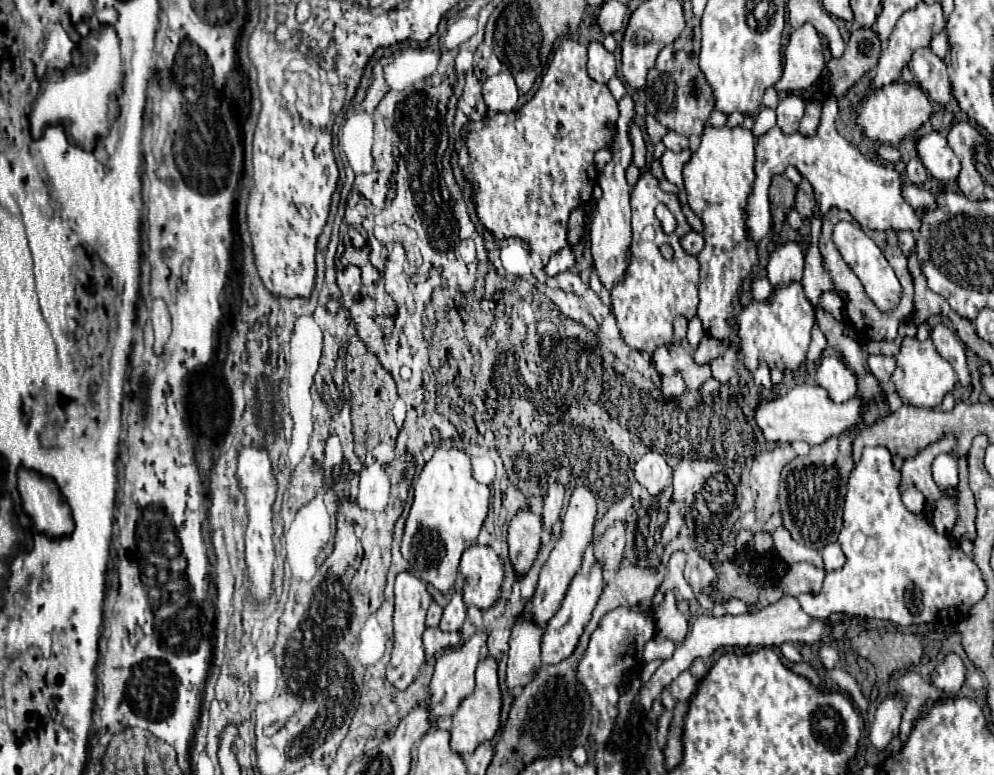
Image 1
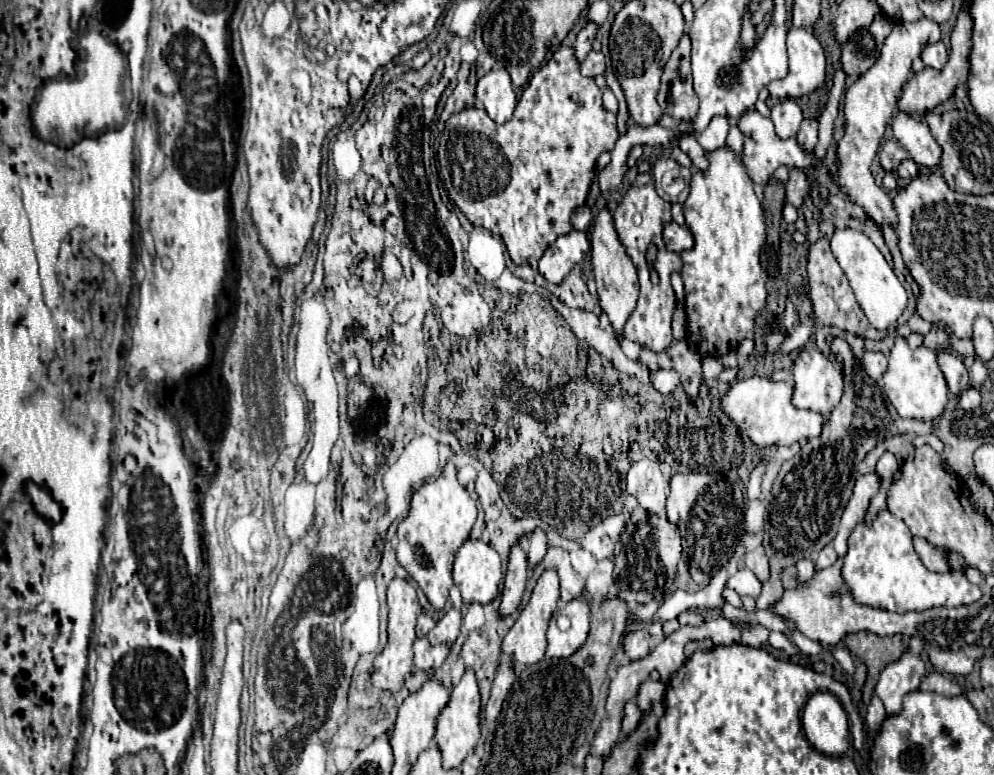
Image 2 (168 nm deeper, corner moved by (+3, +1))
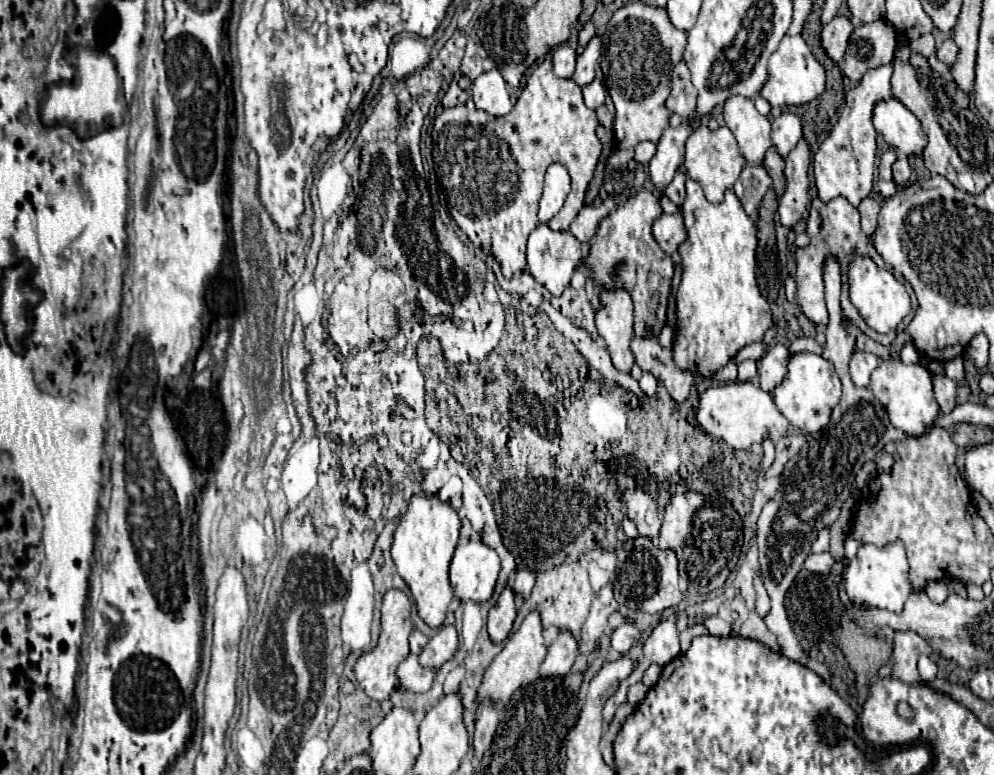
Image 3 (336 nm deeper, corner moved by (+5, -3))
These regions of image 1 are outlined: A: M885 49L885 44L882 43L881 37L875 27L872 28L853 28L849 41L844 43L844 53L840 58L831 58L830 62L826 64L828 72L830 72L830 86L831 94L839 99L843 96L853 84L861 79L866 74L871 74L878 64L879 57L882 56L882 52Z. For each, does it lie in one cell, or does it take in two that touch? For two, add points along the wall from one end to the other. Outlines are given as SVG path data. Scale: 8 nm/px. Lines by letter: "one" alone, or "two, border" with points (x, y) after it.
A: one

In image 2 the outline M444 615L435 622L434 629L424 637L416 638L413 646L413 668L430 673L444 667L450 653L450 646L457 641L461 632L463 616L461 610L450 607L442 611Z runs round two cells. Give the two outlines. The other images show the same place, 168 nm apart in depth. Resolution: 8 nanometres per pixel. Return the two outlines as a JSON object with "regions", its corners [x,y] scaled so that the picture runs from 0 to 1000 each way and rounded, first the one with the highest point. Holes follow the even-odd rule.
{"regions":[[[[453,783],[445,788],[447,794],[441,803],[438,803],[437,812],[428,819],[435,832],[449,830],[449,832],[456,832],[460,827],[462,815],[464,815],[466,795],[464,787]]],[[[430,822],[419,823],[415,834],[415,862],[433,868],[441,868],[439,863],[447,861],[448,852],[453,843],[453,834],[449,830],[435,832]]]]}

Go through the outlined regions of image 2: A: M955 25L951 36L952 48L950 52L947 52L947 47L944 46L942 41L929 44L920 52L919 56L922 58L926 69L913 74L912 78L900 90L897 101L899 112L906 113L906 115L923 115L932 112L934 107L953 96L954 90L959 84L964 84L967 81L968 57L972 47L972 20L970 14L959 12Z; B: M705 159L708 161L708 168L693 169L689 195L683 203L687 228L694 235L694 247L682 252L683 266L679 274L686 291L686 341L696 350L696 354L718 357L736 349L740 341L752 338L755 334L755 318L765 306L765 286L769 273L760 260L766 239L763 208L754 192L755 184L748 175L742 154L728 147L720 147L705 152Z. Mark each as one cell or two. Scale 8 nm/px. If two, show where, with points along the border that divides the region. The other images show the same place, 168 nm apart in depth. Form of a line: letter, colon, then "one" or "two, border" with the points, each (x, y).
A: two, border (949, 52), (943, 67), (940, 69), (926, 68)
B: one

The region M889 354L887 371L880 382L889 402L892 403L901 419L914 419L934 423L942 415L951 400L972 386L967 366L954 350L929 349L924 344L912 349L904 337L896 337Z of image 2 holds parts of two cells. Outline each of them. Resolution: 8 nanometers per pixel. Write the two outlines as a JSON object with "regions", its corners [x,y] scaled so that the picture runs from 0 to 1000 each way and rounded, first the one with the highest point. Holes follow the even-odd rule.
{"regions":[[[[901,435],[899,448],[894,457],[892,479],[885,493],[894,519],[897,520],[906,541],[920,541],[940,546],[948,535],[957,516],[954,497],[946,479],[943,453],[935,450],[930,444],[918,450],[909,435]]],[[[943,450],[943,465],[954,497],[956,512],[961,514],[978,498],[974,485],[975,476],[960,452]]]]}

